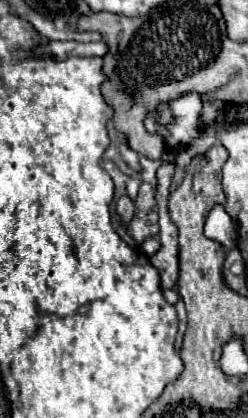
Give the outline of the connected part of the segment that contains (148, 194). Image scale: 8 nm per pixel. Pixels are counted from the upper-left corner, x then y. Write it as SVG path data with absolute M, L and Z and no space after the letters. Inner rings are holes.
M142 183L142 185L140 185L140 193L138 193L138 197L136 197L134 203L136 203L136 209L138 209L140 213L148 213L148 211L152 211L152 209L156 207L154 187L148 185L148 183Z

